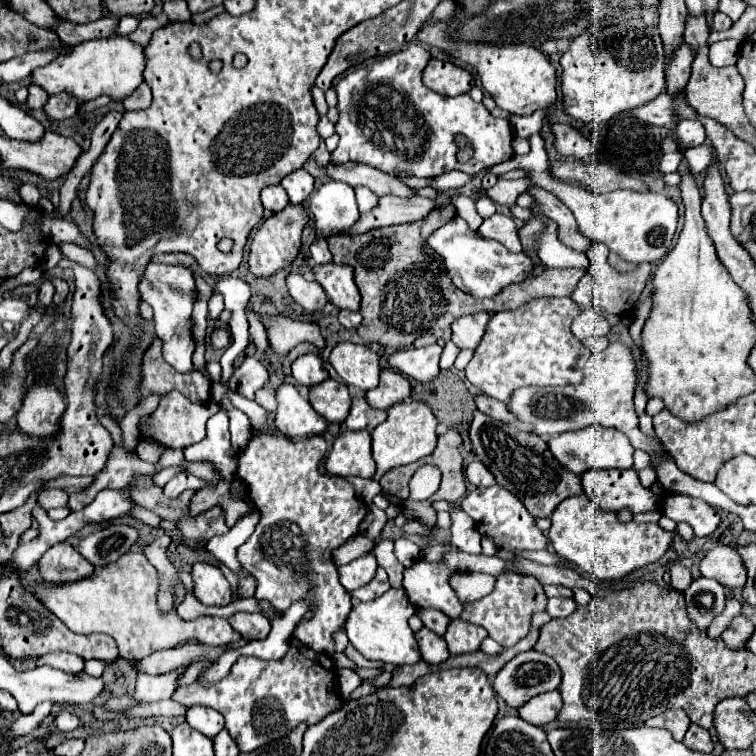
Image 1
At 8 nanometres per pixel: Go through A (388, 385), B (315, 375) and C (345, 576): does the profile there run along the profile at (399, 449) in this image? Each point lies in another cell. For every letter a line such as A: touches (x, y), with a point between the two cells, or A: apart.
A: touches (399, 402)
B: apart
C: apart

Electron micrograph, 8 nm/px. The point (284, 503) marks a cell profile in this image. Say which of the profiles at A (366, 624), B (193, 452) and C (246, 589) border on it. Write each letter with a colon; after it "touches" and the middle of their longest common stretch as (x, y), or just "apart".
A: touches (347, 618)
B: touches (236, 465)
C: touches (254, 579)

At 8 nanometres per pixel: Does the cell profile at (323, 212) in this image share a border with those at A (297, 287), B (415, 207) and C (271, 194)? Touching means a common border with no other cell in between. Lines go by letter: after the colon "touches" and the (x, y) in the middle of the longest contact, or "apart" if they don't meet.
A: apart
B: touches (355, 223)
C: apart

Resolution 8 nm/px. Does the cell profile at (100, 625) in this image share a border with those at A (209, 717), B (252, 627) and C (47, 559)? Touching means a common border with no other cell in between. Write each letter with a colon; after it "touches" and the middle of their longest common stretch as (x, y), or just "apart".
A: apart
B: touches (234, 629)
C: touches (71, 581)

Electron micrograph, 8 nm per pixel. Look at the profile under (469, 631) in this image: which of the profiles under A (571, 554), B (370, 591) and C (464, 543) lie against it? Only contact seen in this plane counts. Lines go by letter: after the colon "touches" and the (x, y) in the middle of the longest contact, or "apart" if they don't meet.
A: apart
B: apart
C: apart

